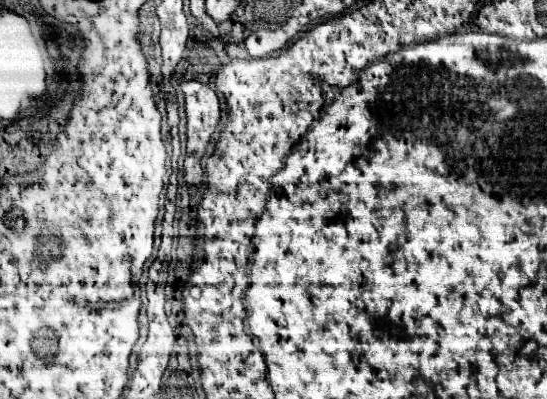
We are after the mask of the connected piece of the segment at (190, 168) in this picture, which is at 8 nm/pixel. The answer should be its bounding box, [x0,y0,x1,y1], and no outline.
[181,80,221,188]

